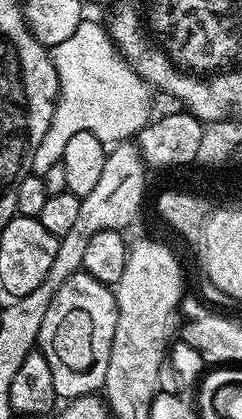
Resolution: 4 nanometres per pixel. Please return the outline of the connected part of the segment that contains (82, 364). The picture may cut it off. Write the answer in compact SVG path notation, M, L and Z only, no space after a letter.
M84 270L77 272L53 295L47 314L43 318L43 326L37 335L36 347L47 358L47 366L51 366L51 379L55 382L58 397L76 398L96 393L105 383L107 362L111 358L111 342L115 338L115 322L117 321L117 297L110 285L100 284Z

